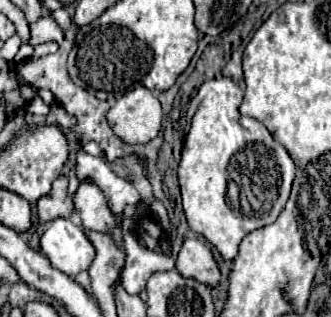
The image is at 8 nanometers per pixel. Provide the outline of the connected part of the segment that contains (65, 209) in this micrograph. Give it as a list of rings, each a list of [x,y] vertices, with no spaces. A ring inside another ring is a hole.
[[[67,177],[55,179],[51,193],[37,201],[37,215],[41,223],[57,217],[69,217],[73,213],[73,199],[67,195]]]

